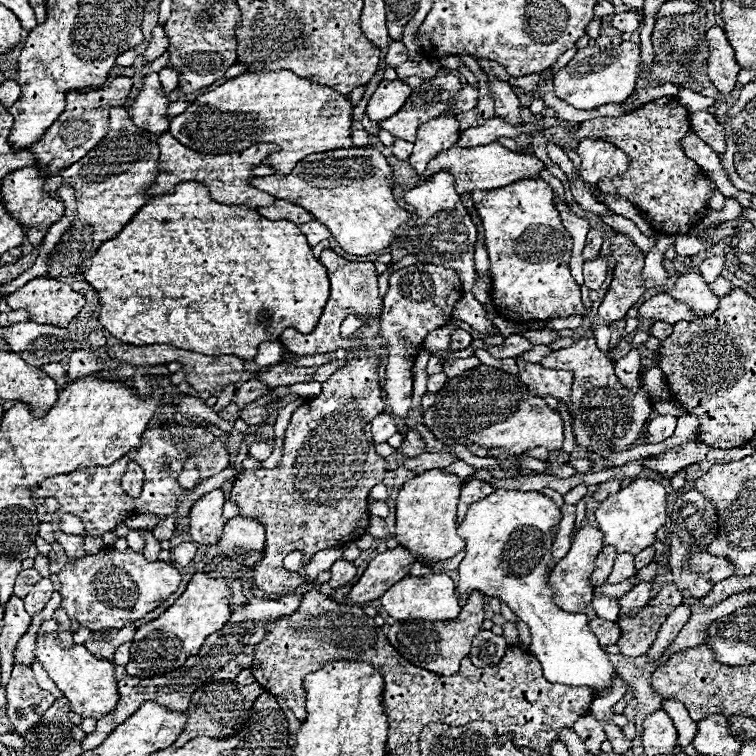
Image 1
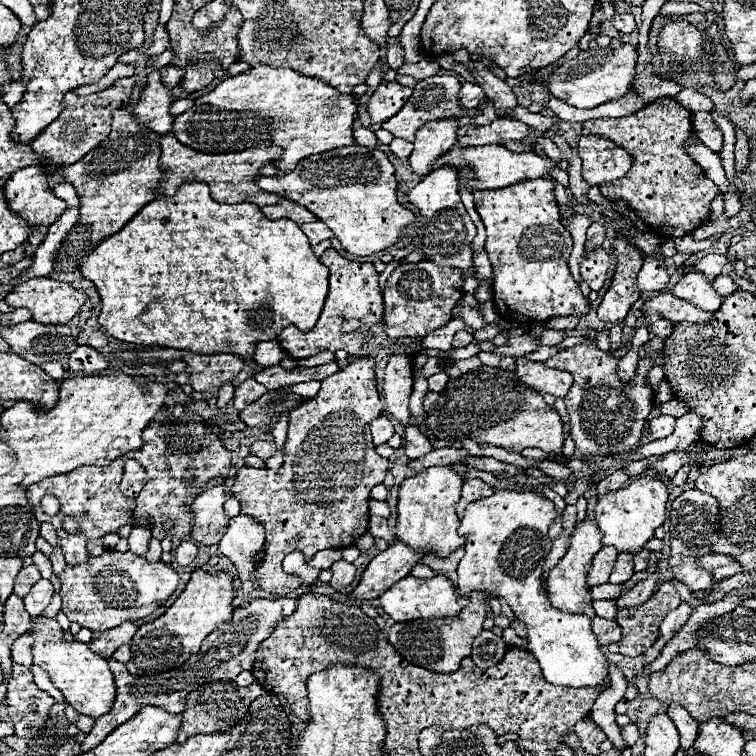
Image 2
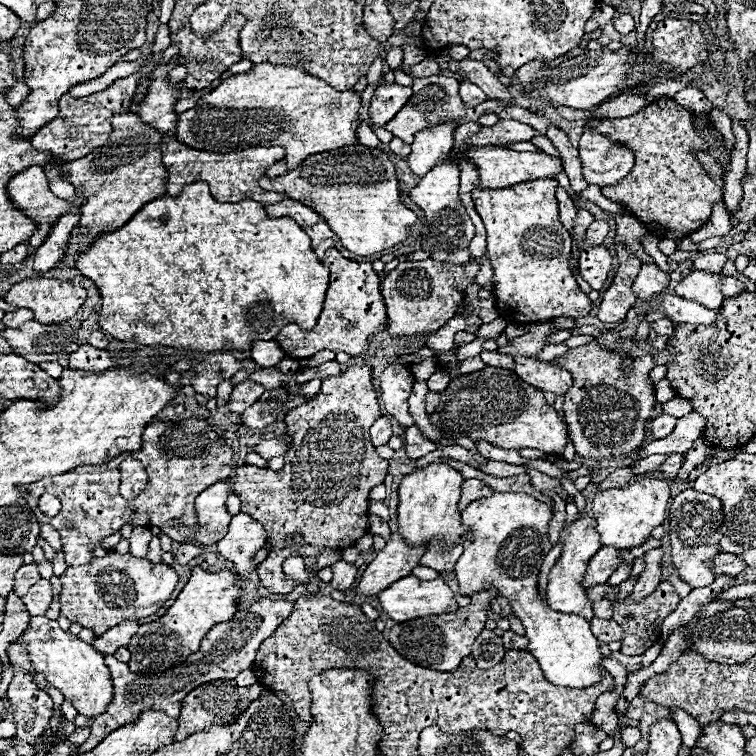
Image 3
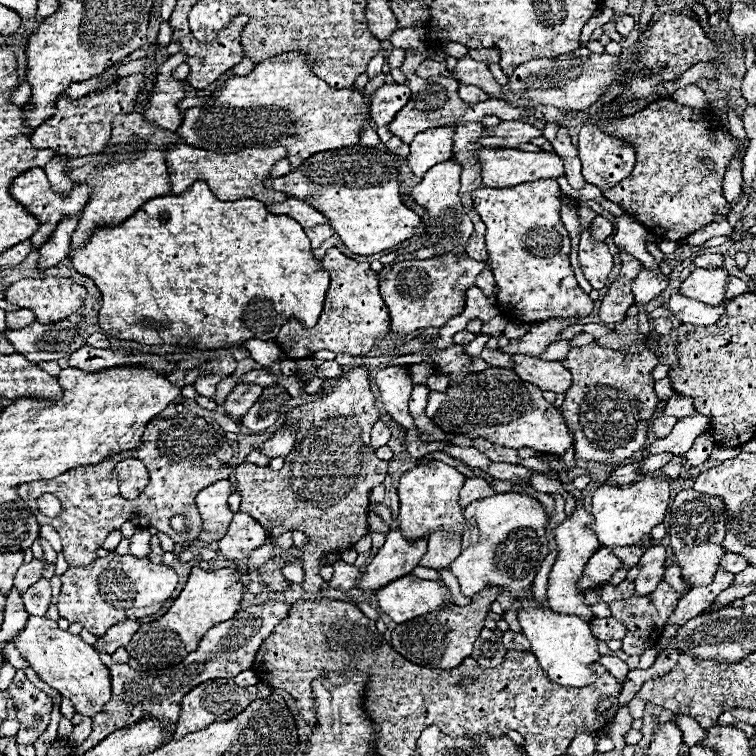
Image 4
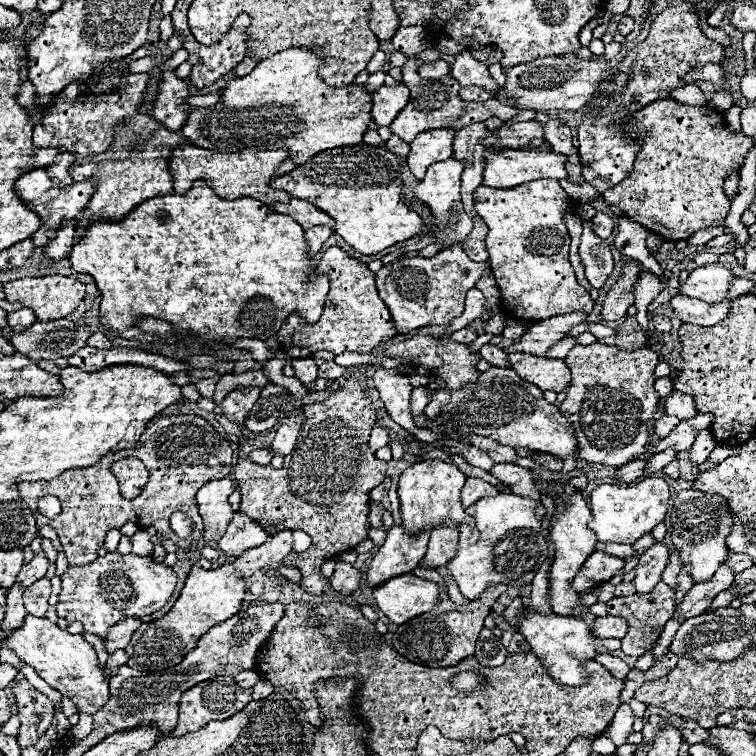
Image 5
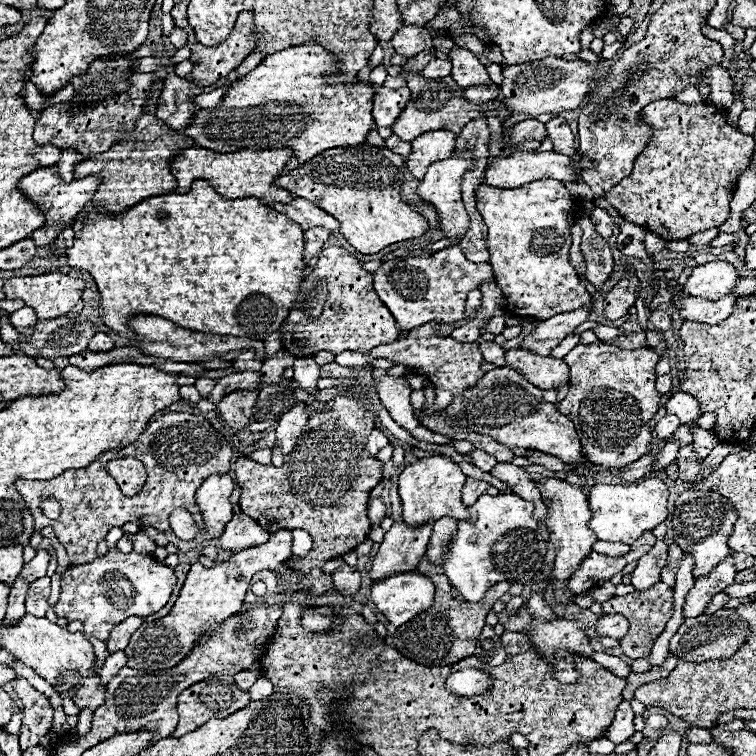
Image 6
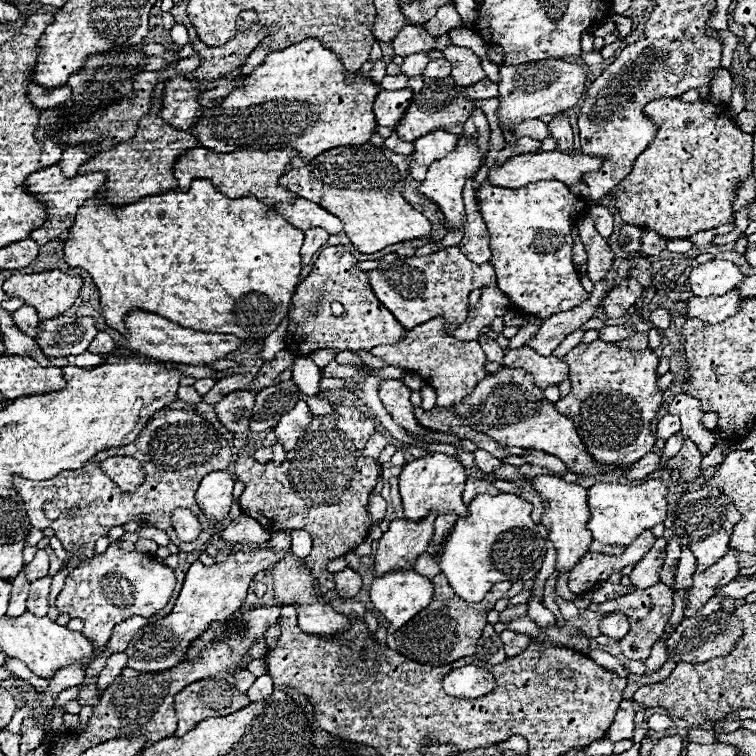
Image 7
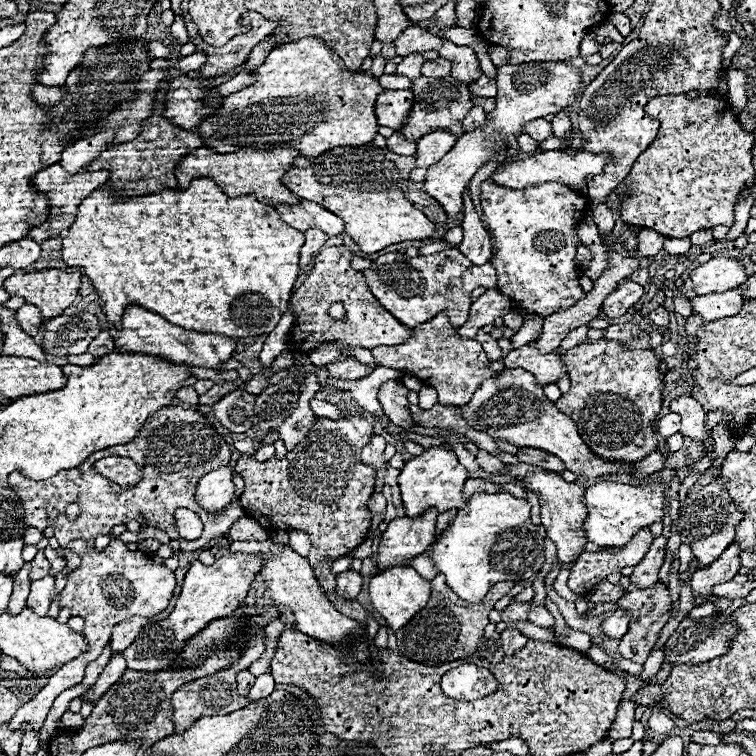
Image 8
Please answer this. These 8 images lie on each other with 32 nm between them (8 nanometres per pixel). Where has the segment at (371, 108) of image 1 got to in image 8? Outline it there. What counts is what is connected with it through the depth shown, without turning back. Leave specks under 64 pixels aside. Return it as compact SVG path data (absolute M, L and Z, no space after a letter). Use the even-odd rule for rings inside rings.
M384 90L382 94L378 94L378 100L374 104L378 124L398 130L406 122L410 106L412 106L412 90Z

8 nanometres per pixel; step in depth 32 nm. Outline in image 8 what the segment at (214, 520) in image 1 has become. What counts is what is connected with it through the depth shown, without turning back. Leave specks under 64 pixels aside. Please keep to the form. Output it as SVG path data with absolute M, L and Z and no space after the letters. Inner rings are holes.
M230 466L212 470L206 474L196 488L196 502L210 514L220 514L234 500L234 484Z

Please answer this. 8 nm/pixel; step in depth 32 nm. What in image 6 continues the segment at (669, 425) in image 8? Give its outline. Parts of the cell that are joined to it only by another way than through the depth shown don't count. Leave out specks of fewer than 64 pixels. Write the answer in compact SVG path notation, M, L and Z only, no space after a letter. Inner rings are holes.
M664 416L664 418L660 418L658 422L656 422L656 436L660 438L660 440L666 440L666 438L670 438L672 436L672 432L676 430L680 426L680 420L678 420L678 416Z

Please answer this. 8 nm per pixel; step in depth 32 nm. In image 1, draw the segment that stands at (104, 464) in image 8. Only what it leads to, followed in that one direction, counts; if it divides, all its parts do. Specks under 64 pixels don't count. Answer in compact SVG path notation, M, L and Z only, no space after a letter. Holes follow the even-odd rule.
M135 462L129 463L126 476L122 478L122 488L126 490L128 496L140 496L144 484L144 471Z

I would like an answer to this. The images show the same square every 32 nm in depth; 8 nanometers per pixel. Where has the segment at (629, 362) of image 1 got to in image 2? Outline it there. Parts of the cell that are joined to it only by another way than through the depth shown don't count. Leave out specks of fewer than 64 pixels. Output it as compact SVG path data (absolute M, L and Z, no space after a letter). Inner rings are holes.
M630 350L626 356L620 358L620 362L618 362L618 376L622 378L622 382L628 384L636 376L638 360L640 360L640 356L638 356L636 350Z

